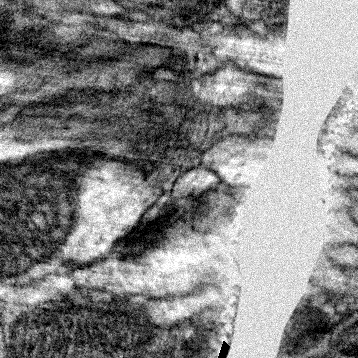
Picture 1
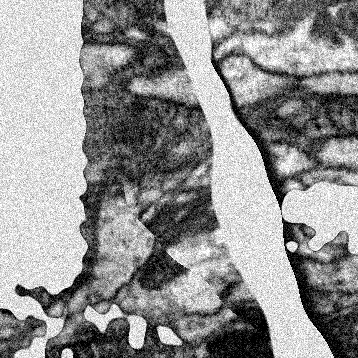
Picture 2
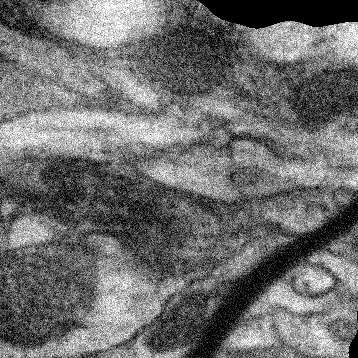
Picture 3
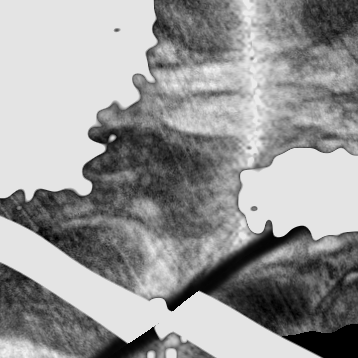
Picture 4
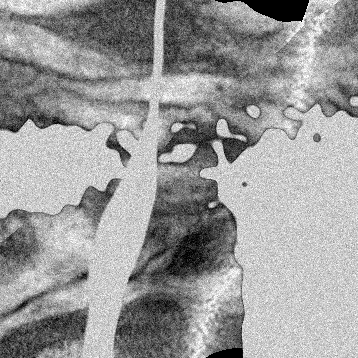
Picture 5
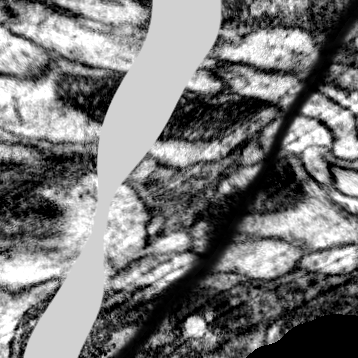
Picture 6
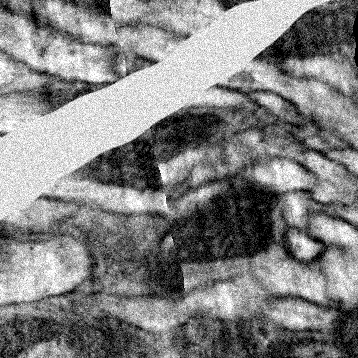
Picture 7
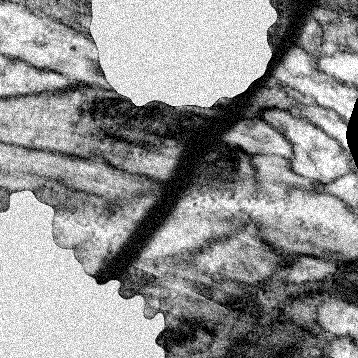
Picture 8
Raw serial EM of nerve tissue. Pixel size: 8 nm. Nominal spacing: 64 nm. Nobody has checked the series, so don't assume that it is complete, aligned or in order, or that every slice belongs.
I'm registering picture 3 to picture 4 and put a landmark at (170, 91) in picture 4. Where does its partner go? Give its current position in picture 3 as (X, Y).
(150, 141)

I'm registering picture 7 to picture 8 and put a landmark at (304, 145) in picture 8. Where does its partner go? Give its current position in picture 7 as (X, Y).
(333, 181)

